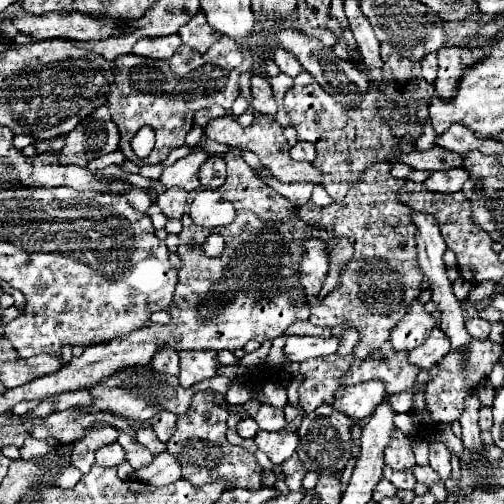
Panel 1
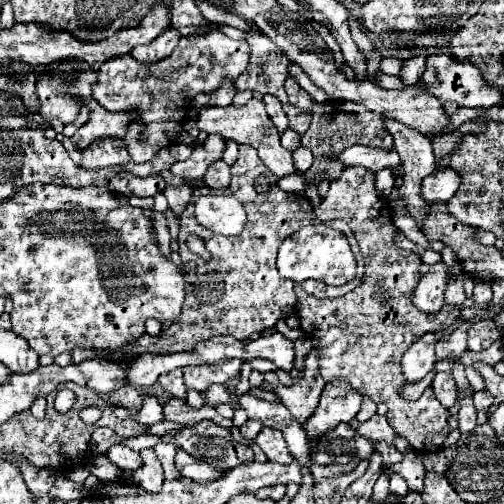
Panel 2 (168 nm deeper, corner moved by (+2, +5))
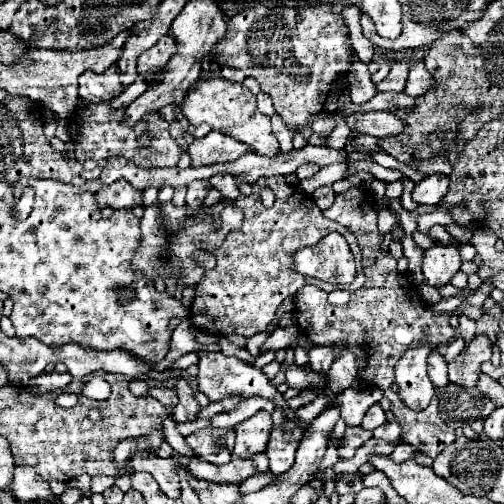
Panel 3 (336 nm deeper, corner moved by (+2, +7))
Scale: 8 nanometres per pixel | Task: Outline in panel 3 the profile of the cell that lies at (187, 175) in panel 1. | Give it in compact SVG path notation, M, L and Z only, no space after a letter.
M211 131L203 139L195 139L187 149L191 157L191 167L229 163L241 157L245 151L251 151L249 145L235 141L233 137L227 137L217 131Z

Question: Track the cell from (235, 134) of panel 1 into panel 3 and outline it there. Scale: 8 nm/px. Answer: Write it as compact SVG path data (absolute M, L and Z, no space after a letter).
M209 75L207 81L199 81L197 89L187 91L185 101L183 101L183 115L195 127L201 123L209 123L215 131L221 131L221 133L249 145L259 155L279 157L279 153L281 153L279 141L271 133L269 117L259 113L259 109L255 105L255 95L241 83L231 83L217 75Z

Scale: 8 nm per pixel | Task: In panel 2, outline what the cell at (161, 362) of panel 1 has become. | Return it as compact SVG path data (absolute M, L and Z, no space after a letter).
M177 369L177 371L169 373L169 375L161 375L159 383L169 395L173 395L173 397L177 397L181 401L187 401L187 387L183 383L183 371L181 369Z

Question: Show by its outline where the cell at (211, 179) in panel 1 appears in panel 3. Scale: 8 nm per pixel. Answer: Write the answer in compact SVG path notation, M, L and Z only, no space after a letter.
M229 173L213 175L213 177L209 179L209 185L215 187L215 189L219 189L221 195L227 197L227 199L237 199L237 195L239 195L239 189L237 189L233 177L229 177Z

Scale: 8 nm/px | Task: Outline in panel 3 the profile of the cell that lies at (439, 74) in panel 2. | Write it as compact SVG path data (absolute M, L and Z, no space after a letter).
M417 61L409 69L409 79L405 93L407 95L425 95L433 87L433 77L429 77L429 71L425 69L425 61Z

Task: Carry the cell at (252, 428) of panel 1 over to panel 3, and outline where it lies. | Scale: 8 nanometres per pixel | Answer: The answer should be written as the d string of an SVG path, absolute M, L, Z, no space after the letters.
M259 411L253 417L249 417L247 421L235 425L237 441L235 441L233 457L249 459L253 453L265 451L271 429L273 429L273 421L267 411Z

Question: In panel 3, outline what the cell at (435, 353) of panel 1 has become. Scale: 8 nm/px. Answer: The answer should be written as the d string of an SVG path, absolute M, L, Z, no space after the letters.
M419 345L403 353L395 365L395 381L399 385L399 397L411 409L425 409L435 395L435 387L427 375L429 345Z

